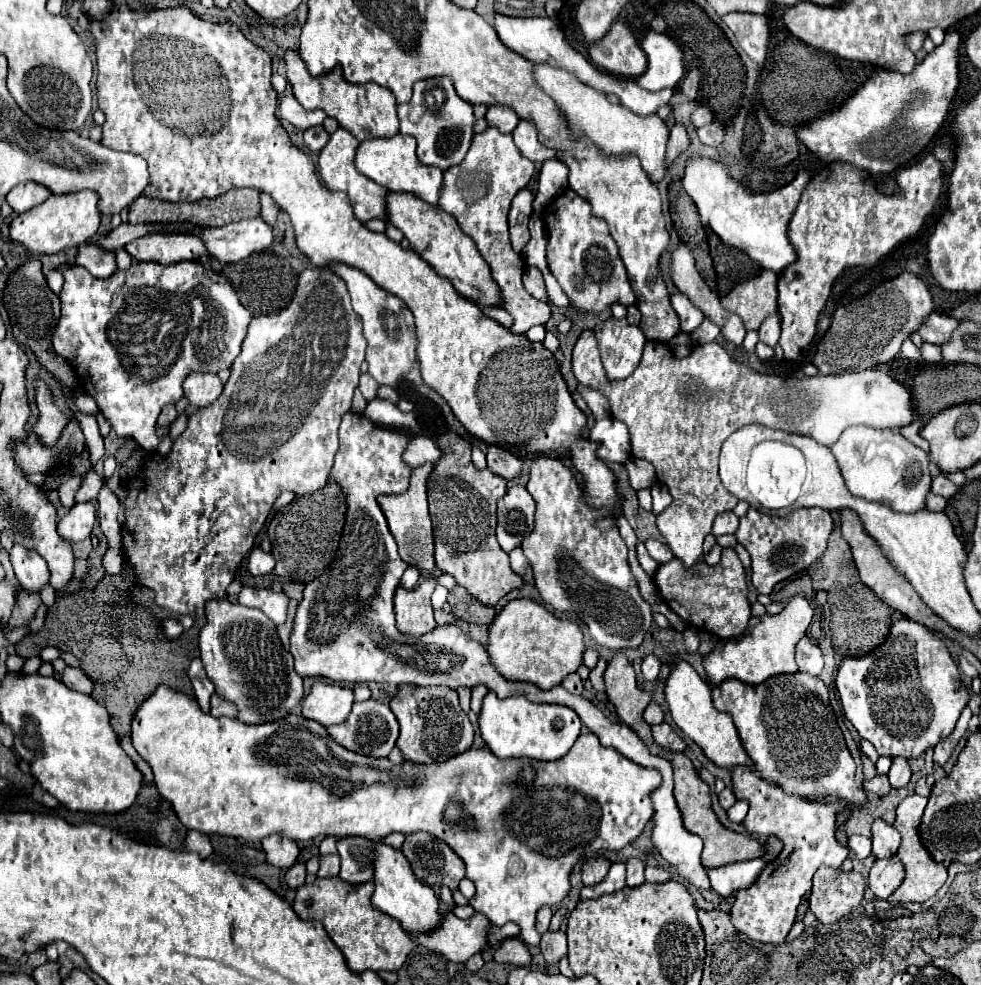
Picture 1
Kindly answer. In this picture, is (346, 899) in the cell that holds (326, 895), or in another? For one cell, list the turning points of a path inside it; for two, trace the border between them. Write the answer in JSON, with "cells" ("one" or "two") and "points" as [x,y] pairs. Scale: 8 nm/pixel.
{"cells":"one","points":[[336,897]]}

